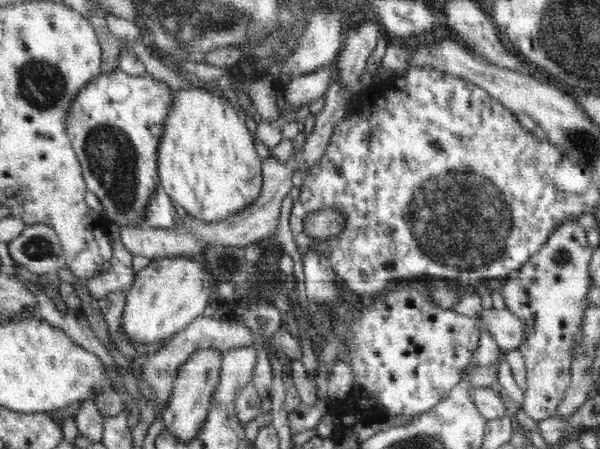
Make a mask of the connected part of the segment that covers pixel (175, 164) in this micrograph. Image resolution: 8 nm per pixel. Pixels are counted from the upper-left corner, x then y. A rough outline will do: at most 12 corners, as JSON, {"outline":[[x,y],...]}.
{"outline":[[174,90],[159,184],[213,223],[261,195],[245,114]]}

